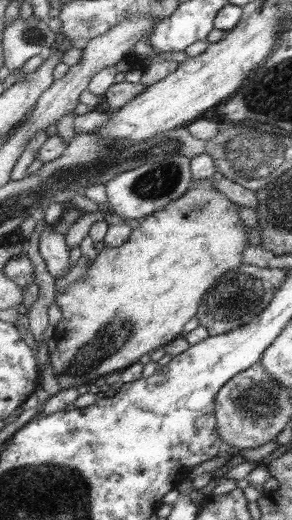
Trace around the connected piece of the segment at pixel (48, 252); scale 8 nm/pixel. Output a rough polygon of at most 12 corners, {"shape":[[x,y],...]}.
{"shape":[[48,224],[39,236],[47,271],[64,276],[70,269],[65,235]]}

